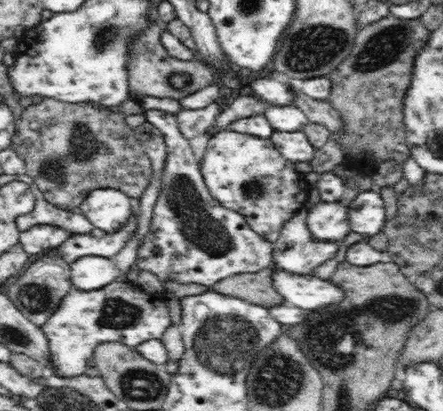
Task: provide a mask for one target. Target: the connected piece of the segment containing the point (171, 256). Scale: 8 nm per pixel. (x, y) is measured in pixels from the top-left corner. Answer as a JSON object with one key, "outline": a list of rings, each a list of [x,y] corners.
{"outline":[[[148,109],[144,110],[144,117],[163,132],[167,157],[149,233],[141,241],[133,267],[154,273],[159,280],[167,279],[175,267],[183,273],[195,271],[195,277],[203,277],[199,285],[207,287],[231,275],[253,274],[272,267],[274,243],[255,234],[243,215],[221,206],[209,194],[200,162],[195,160],[188,140],[181,133],[176,114]]]}

